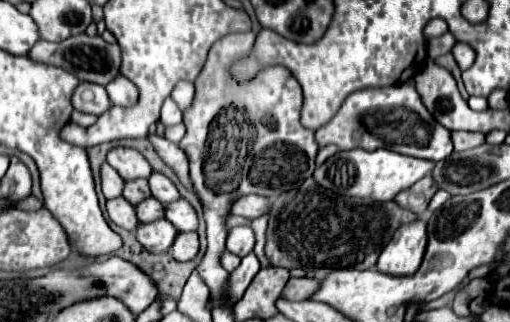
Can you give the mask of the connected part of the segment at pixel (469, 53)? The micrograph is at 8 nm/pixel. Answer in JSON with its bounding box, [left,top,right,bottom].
[452,42,476,70]

